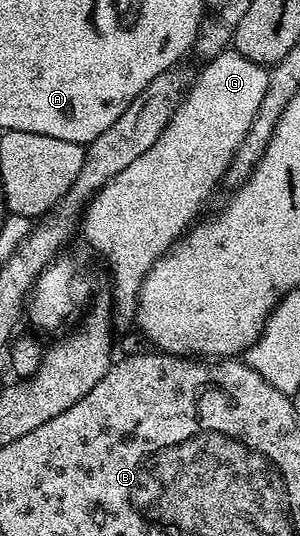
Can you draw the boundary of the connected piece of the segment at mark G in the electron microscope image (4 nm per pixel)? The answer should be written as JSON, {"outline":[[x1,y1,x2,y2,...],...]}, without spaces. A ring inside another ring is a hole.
{"outline":[[229,48,218,56,207,59,203,63,204,71,195,75,189,85,180,107,172,114,172,118,162,128,162,136,138,156,127,168,122,168,114,180,106,183,92,198,82,211,82,234,84,238,100,254,108,257,108,266,112,269,112,294,110,309,112,311,113,329,126,332,135,325,137,312,137,296,142,288,142,280,150,268,163,254,172,249,179,238,197,221,196,213,200,210,204,198,208,198,224,180,230,160,234,160,234,152,250,132,250,124,254,124,254,116,266,96,268,70,260,63,242,56,235,48]]}

